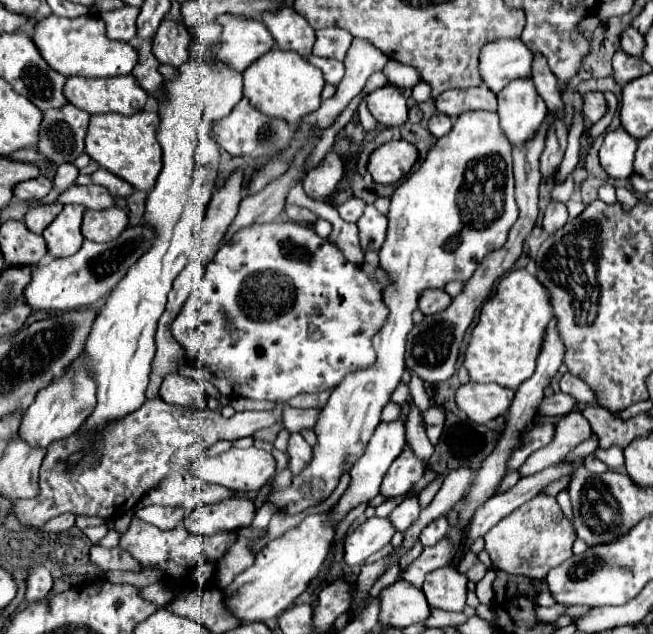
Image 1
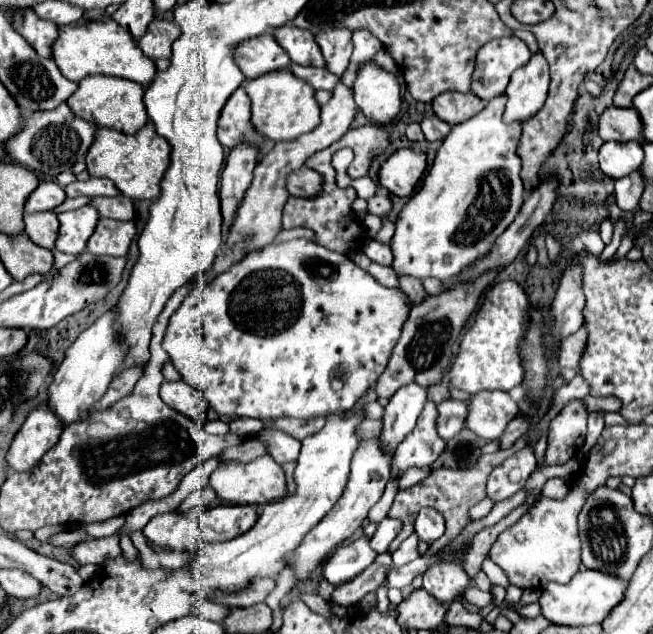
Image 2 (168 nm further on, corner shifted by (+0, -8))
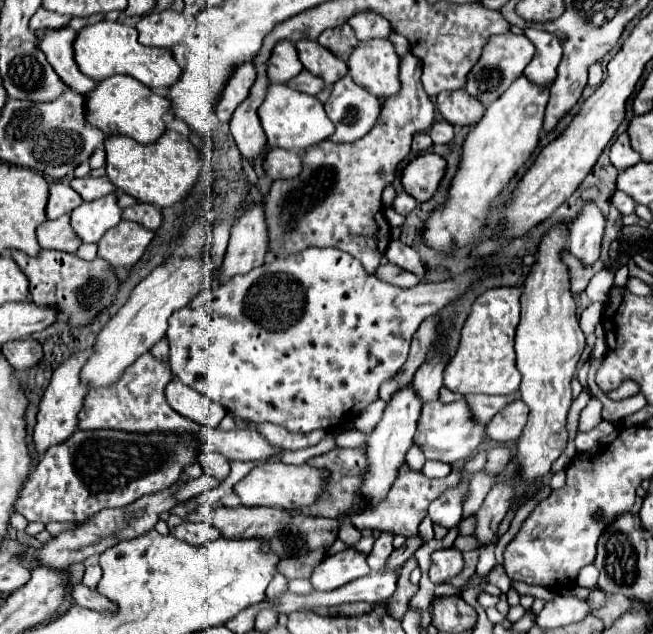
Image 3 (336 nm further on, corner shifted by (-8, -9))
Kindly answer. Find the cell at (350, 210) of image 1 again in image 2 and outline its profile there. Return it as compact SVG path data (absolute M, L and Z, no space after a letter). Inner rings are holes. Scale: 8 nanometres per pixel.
M375 194L373 198L367 200L367 210L365 210L365 212L357 212L355 216L357 216L359 220L365 220L367 214L375 214L375 216L379 216L379 218L385 218L385 216L389 214L389 210L391 210L391 200L389 200L389 196L385 196L385 194Z

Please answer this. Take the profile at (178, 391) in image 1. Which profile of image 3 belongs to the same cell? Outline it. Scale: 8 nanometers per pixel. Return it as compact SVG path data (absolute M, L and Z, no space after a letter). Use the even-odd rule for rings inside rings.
M173 379L167 385L165 395L167 395L169 405L177 413L181 413L201 425L207 425L207 427L219 427L221 419L227 415L227 411L223 409L221 403L211 401L209 397L203 397L203 393L199 393L195 389L187 389L187 385L183 385L177 379Z

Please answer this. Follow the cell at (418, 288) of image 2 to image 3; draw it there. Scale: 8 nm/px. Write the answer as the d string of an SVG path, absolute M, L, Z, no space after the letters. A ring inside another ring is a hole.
M391 263L381 265L381 267L377 269L375 277L381 279L381 281L385 281L385 283L397 285L397 287L415 287L415 285L419 283L419 277L417 277L417 275L405 271L405 269L401 269L401 267L397 267L397 265L391 265Z

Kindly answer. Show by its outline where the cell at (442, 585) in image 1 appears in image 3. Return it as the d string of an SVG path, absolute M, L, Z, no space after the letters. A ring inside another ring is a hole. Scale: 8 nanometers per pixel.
M455 547L441 549L431 555L429 579L431 579L431 583L443 583L447 577L457 575L461 569L463 569L461 551L457 551Z

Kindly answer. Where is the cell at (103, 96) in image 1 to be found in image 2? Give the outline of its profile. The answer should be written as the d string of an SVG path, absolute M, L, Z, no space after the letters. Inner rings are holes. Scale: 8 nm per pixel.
M89 76L79 82L77 92L67 100L67 104L75 112L75 116L83 120L91 120L97 126L133 134L135 130L143 128L145 122L149 120L143 104L143 92L145 88L137 82L127 82L123 78L111 78L111 76Z

